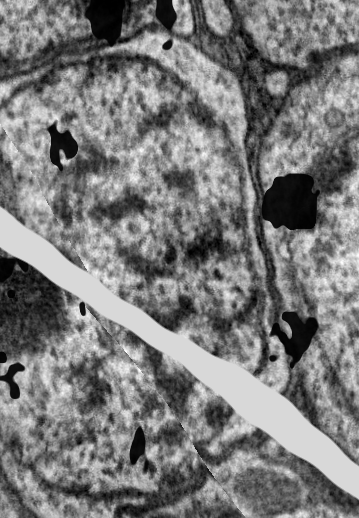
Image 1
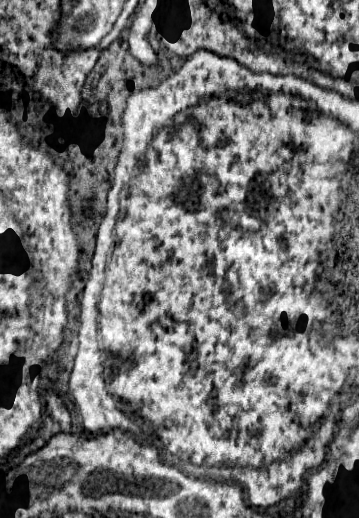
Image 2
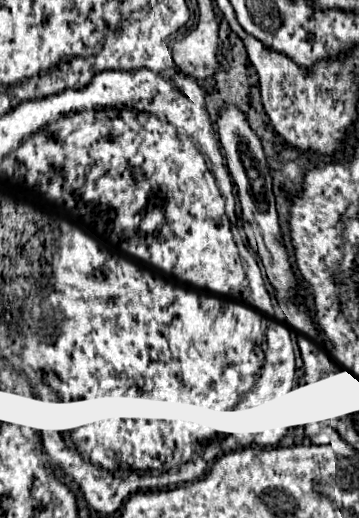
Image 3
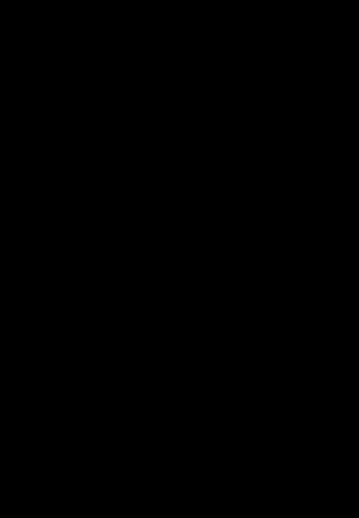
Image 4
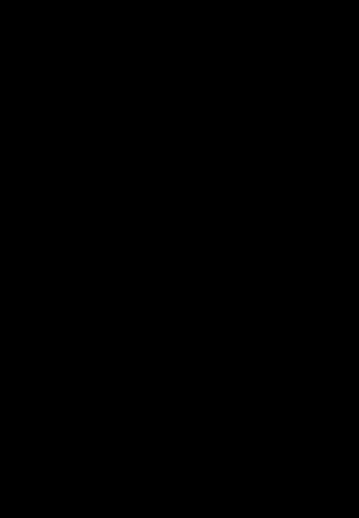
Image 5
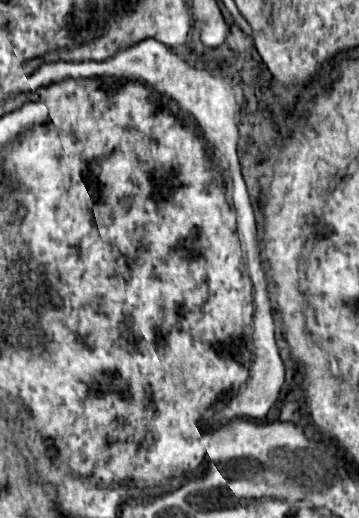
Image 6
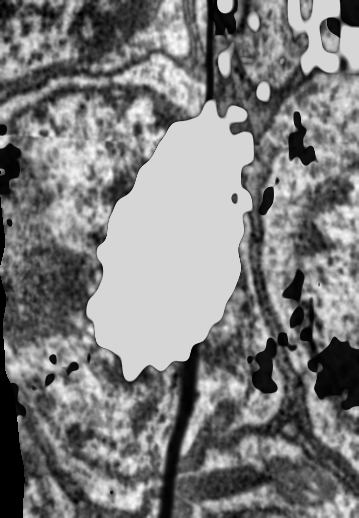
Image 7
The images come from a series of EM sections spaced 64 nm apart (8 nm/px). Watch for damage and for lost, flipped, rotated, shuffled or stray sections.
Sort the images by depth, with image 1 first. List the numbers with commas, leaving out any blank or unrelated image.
1, 7, 6, 2, 3

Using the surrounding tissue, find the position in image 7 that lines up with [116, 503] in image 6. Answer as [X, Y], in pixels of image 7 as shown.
[142, 491]

